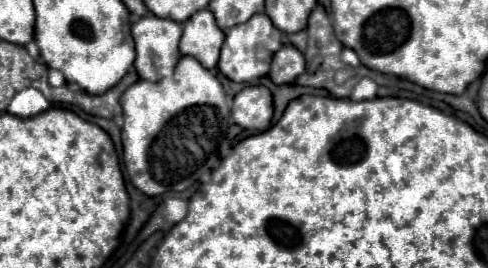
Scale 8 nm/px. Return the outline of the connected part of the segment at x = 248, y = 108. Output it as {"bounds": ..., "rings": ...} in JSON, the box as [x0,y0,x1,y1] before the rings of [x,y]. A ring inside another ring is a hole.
{"bounds":[231,86,273,130],"rings":[[[247,86],[235,94],[231,108],[235,124],[251,130],[267,130],[273,120],[273,96],[267,86]]]}

